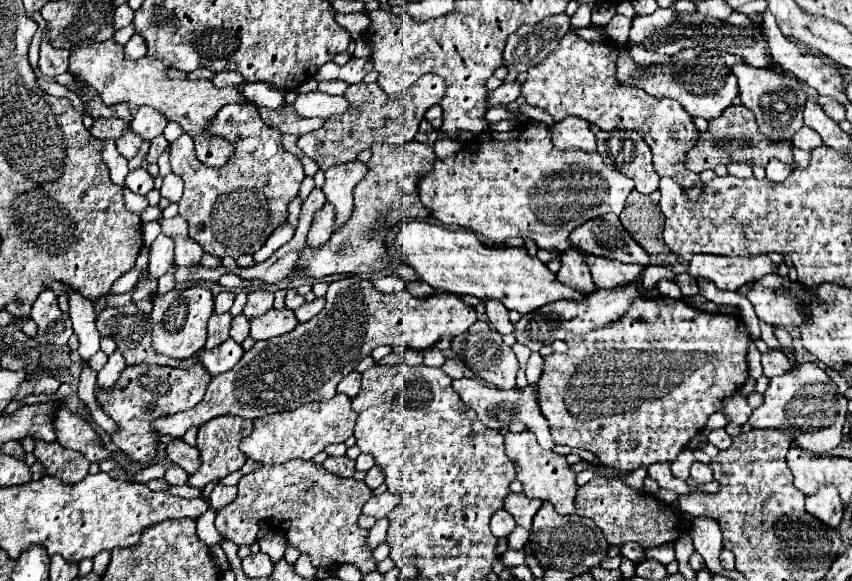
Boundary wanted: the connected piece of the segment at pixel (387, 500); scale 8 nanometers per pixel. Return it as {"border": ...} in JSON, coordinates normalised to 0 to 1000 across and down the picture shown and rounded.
{"border":[[[453,845],[453,849],[444,852],[444,855],[437,855],[437,859],[427,869],[425,883],[427,883],[427,886],[437,886],[437,890],[441,890],[441,893],[448,893],[448,890],[453,890],[467,866],[469,866],[469,855],[462,852],[462,849],[458,849],[458,845]]]}

